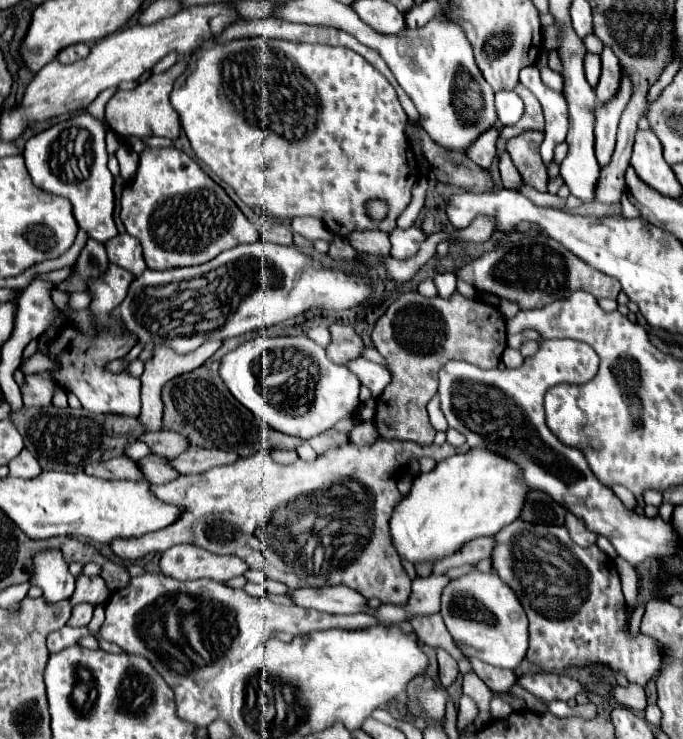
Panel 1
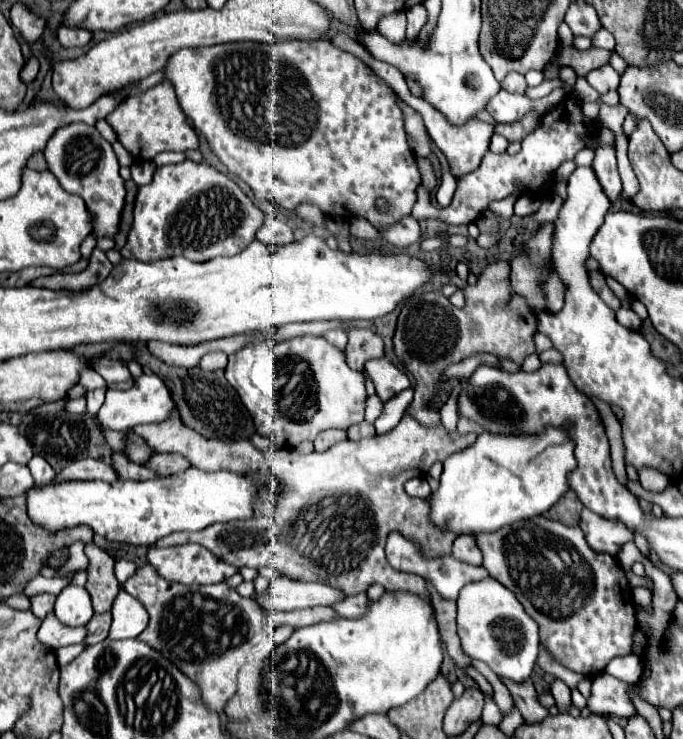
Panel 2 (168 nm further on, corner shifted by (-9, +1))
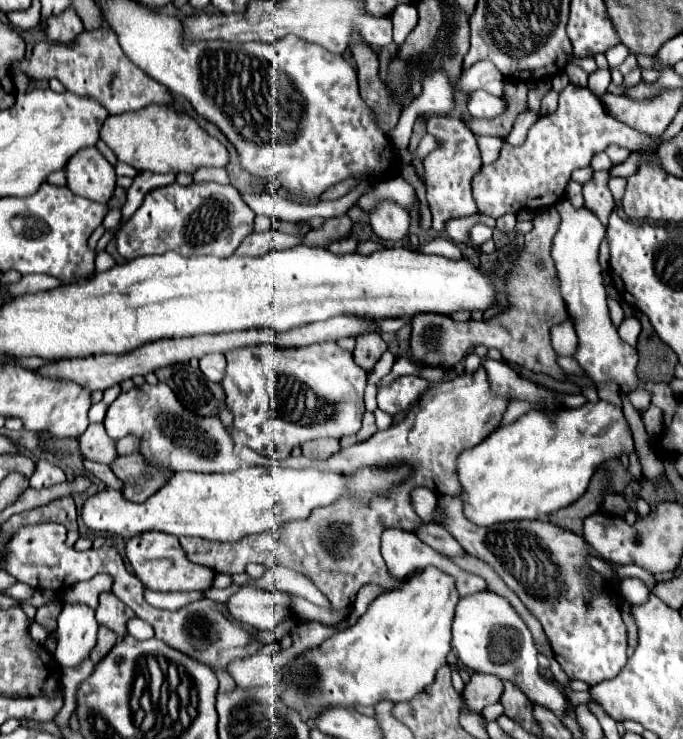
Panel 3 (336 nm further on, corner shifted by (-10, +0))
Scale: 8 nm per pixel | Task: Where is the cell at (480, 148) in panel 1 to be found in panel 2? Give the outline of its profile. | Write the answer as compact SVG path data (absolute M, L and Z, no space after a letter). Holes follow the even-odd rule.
M337 32L335 36L329 38L329 42L333 42L335 46L339 46L341 50L347 50L347 52L355 54L357 58L361 58L367 66L371 66L371 70L373 70L375 74L379 74L379 76L397 92L397 96L399 96L405 104L409 104L411 108L415 108L415 110L423 116L423 122L425 122L425 126L427 126L429 136L435 140L437 148L447 156L449 166L451 166L451 174L453 174L455 178L461 178L463 174L473 172L473 170L479 166L481 158L483 158L483 156L487 154L487 150L489 150L489 142L491 142L491 136L493 136L493 132L495 132L495 126L493 126L493 124L487 124L487 122L481 122L481 120L471 120L471 122L467 122L465 126L451 126L451 124L441 116L441 112L437 112L429 102L425 102L423 98L417 98L417 96L411 94L411 90L409 90L409 86L407 86L403 74L401 74L395 66L391 66L391 64L387 64L387 62L381 62L381 60L377 60L375 56L371 56L357 40L353 40L349 34Z

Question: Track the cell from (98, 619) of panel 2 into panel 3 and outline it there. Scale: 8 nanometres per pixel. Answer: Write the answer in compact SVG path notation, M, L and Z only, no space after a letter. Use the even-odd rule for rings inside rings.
M100 627L98 631L98 645L94 647L90 659L92 663L98 663L98 659L104 659L104 655L108 655L108 651L116 645L116 633L106 629L106 627Z

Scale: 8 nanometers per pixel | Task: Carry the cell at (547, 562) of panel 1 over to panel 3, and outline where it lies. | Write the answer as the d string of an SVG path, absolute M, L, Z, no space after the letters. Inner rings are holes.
M452 495L438 497L438 507L444 519L442 527L456 537L468 555L486 561L542 623L554 657L568 679L580 679L594 687L604 679L614 679L622 671L628 659L628 643L616 595L604 589L592 603L584 601L586 581L578 571L580 565L588 567L588 543L584 537L544 521L508 521L492 527L476 527L464 519L460 497Z

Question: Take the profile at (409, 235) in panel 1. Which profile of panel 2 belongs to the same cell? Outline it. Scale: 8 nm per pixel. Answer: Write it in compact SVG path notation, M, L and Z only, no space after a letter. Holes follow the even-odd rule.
M405 216L401 222L393 224L389 230L381 232L383 238L391 244L395 244L397 248L409 248L411 244L417 244L421 242L421 228L419 228L419 222L411 216Z

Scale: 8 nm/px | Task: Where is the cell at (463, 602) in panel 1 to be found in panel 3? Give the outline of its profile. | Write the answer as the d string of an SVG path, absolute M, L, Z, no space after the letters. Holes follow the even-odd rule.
M492 591L460 597L452 623L452 649L468 669L516 683L532 703L546 707L558 719L570 713L570 701L562 689L540 677L532 633L504 597Z

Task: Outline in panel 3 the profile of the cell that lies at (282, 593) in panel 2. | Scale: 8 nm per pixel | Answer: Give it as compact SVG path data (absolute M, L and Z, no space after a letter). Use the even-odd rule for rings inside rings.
M242 587L226 601L228 617L254 627L256 631L274 631L290 609L286 593Z

